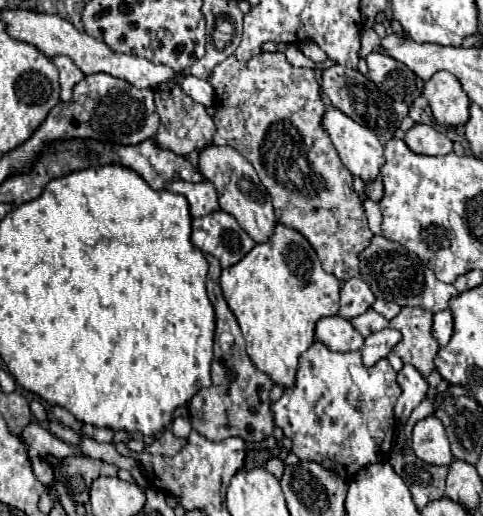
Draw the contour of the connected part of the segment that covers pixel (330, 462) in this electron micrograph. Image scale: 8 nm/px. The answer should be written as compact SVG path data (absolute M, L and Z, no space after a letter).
M313 342L299 358L295 384L273 404L275 424L291 438L291 452L299 460L313 460L351 480L361 468L389 460L397 428L393 406L401 394L395 378L397 372L385 358L367 368L359 352L331 352Z

